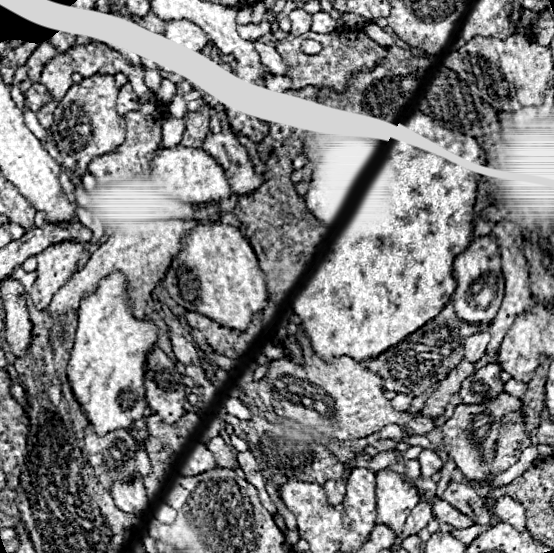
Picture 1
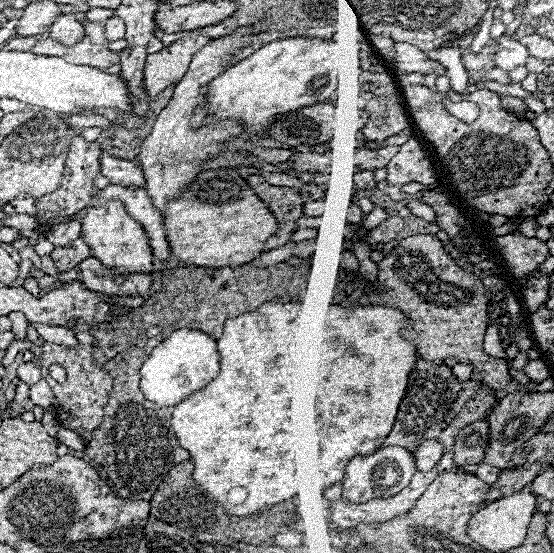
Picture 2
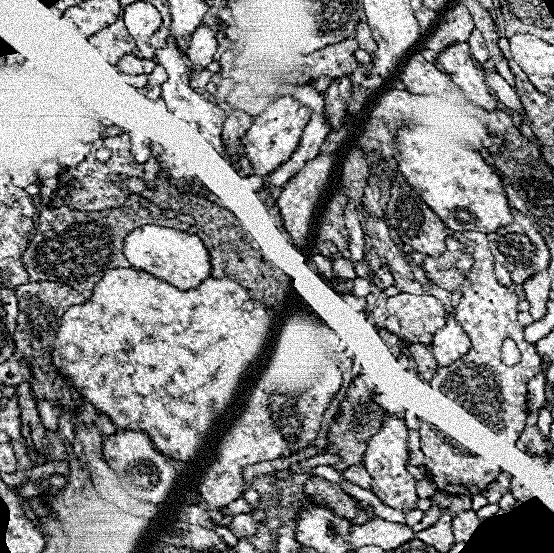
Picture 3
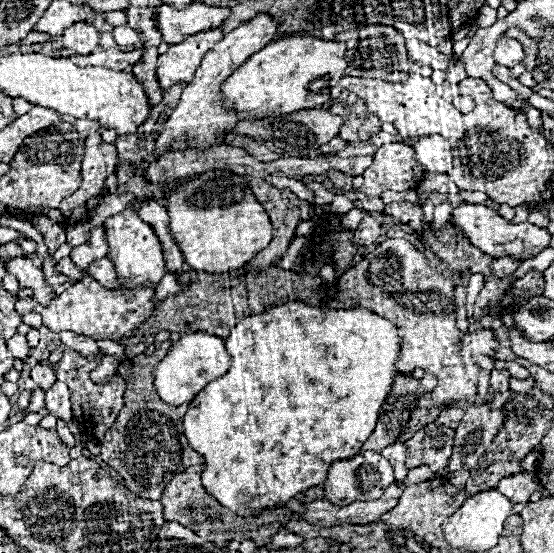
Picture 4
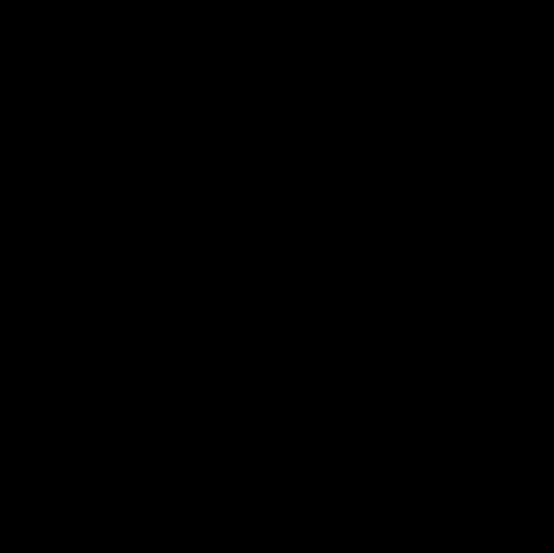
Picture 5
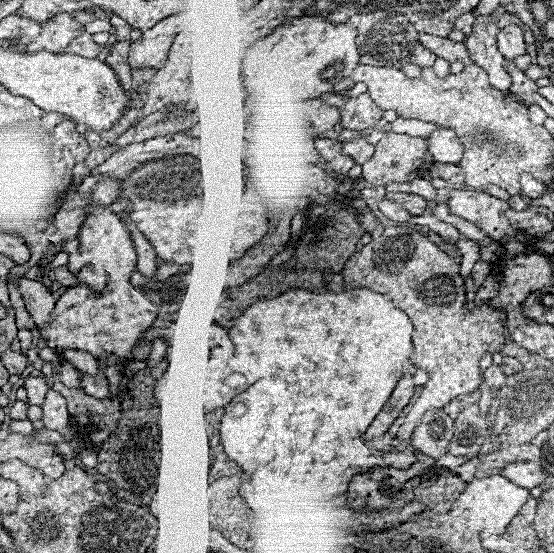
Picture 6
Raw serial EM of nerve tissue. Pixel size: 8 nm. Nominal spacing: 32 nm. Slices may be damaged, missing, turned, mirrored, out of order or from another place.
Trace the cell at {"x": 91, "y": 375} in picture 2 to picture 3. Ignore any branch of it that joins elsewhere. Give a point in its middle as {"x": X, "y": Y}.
{"x": 90, "y": 187}

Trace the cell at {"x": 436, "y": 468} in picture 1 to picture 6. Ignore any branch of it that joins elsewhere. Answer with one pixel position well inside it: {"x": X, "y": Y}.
{"x": 494, "y": 377}

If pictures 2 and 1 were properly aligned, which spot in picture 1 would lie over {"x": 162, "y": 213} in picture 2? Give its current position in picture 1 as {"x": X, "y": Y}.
{"x": 185, "y": 225}

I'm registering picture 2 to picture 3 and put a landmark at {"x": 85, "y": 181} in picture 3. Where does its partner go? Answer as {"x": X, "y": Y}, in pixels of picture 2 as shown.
{"x": 75, "y": 400}

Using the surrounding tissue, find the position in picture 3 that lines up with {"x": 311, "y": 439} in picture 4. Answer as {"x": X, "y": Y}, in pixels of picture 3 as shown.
{"x": 158, "y": 400}

